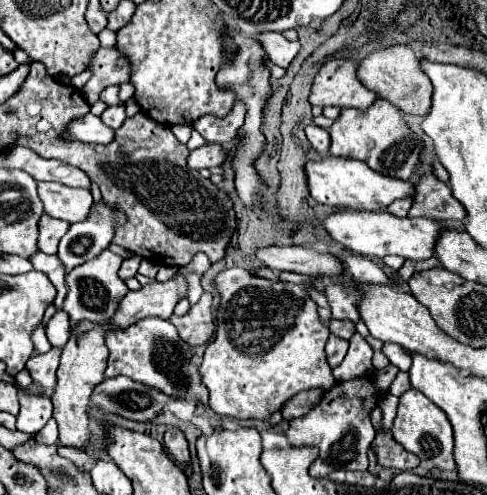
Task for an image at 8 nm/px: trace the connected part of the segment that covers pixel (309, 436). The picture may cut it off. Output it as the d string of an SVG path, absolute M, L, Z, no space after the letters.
M353 378L347 382L337 382L337 386L325 392L323 400L305 416L293 418L289 422L289 430L285 434L291 446L315 446L319 450L319 456L309 466L309 474L313 478L327 478L335 470L367 470L367 448L375 438L369 412L375 404L377 394L371 390L371 378Z

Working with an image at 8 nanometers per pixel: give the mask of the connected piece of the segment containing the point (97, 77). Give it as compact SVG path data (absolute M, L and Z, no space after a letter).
M99 48L89 62L91 80L83 86L83 96L89 104L99 100L103 88L129 82L129 62L115 48Z

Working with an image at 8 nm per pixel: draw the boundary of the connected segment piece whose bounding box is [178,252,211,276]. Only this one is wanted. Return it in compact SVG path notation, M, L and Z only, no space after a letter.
M198 252L194 255L192 261L185 267L179 268L178 272L183 275L196 273L200 276L203 276L210 267L211 263L208 257L204 253Z

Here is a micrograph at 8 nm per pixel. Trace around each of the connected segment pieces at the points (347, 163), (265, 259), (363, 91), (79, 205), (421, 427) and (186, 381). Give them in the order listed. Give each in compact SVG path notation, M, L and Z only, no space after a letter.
M329 154L323 160L307 160L305 174L307 174L307 188L309 188L311 198L315 198L321 204L327 204L333 208L343 208L343 210L373 212L373 210L387 208L397 198L415 194L411 182L381 176L381 174L373 172L365 162L355 160L355 158L335 158Z
M265 246L255 256L271 270L289 270L303 276L335 276L345 266L333 254L321 254L303 246Z
M331 60L323 64L315 76L309 102L313 106L339 106L367 110L377 100L377 94L367 90L355 76L355 62Z
M39 182L39 198L43 202L43 212L67 222L85 222L93 204L89 190L67 188L57 182Z
M407 390L399 398L397 418L393 422L393 438L411 454L419 456L421 460L431 462L437 470L455 470L453 462L453 430L447 422L447 416L423 394L417 390Z
M159 316L143 318L129 328L109 328L105 334L109 348L109 360L105 376L127 376L135 382L151 386L175 400L195 400L197 404L209 406L209 390L203 384L199 364L193 362L193 348L179 338L177 328Z

